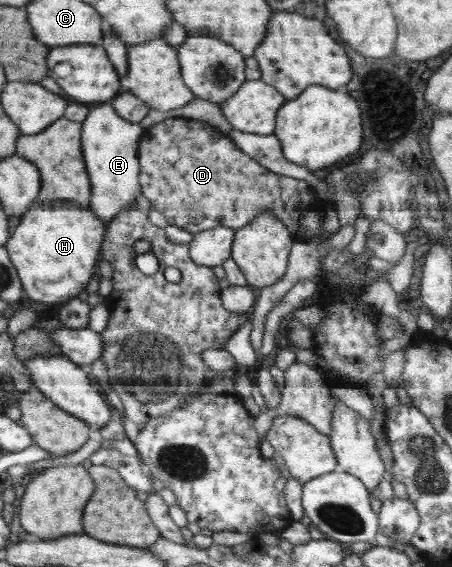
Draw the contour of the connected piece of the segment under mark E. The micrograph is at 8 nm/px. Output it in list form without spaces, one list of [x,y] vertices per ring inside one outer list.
[[[111,102],[101,107],[94,105],[82,124],[85,125],[85,161],[89,161],[89,173],[93,173],[93,205],[89,208],[107,223],[126,209],[148,214],[150,201],[140,187],[139,147],[143,126],[121,118]]]

